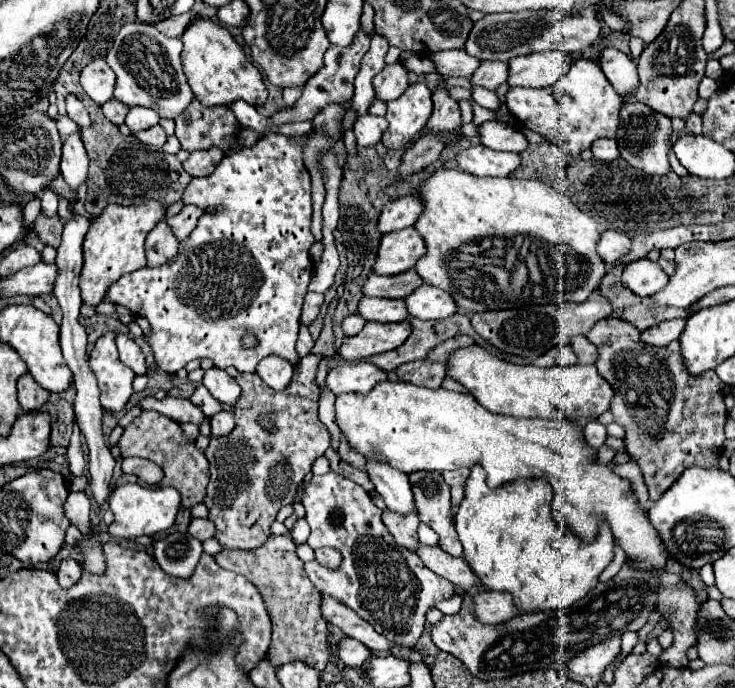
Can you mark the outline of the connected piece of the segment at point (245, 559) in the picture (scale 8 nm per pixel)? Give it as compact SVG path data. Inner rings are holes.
M271 536L257 550L223 550L213 558L221 568L245 576L263 596L267 614L273 624L273 642L267 650L269 660L275 666L299 660L311 668L317 668L317 672L323 672L331 656L331 644L327 636L327 622L321 616L321 594L311 584L311 580L307 580L303 562L295 554L291 536Z

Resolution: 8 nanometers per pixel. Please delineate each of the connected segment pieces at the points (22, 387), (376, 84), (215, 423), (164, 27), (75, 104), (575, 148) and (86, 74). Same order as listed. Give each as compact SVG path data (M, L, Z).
M25 374L25 376L19 380L17 388L19 388L19 404L21 404L21 408L23 408L25 412L37 412L37 410L41 410L41 406L43 406L43 404L47 402L47 398L49 398L49 392L47 392L45 388L41 388L41 386L33 380L31 374Z
M401 62L393 66L385 66L375 78L373 78L373 88L375 88L375 98L383 102L397 100L405 90L407 90L407 70Z
M217 412L211 418L211 436L227 436L235 428L235 420L231 412Z
M187 12L187 14L179 14L175 18L167 18L167 20L161 20L157 22L155 26L159 28L161 34L169 36L169 38L181 38L181 34L187 30L187 26L191 22L195 22L197 14L195 12Z
M67 96L65 104L67 104L67 114L71 116L71 120L77 122L77 126L81 126L81 128L91 126L91 118L89 118L89 114L87 114L87 110L85 110L85 106L83 106L83 102L79 98Z
M585 58L575 60L571 70L551 88L509 88L505 96L509 112L523 128L543 134L549 142L563 146L571 156L579 156L583 148L589 148L601 136L615 138L621 102L623 98L609 86L599 64Z
M93 60L81 72L81 86L93 102L105 104L113 96L115 72L107 66L105 60Z

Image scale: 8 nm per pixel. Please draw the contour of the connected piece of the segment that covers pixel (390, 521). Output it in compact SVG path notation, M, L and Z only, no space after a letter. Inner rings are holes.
M385 508L381 520L399 546L403 546L407 550L415 550L419 546L419 538L417 538L419 516L417 516L417 512L409 512L407 516L399 516L399 512L391 512L389 508Z

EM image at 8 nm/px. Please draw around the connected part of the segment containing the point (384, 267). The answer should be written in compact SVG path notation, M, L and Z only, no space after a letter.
M411 226L395 232L387 232L381 238L377 262L373 266L375 274L395 276L417 264L417 260L427 252L425 240Z

